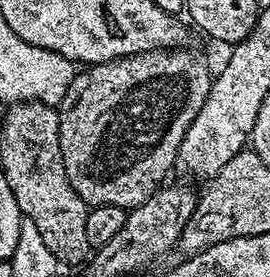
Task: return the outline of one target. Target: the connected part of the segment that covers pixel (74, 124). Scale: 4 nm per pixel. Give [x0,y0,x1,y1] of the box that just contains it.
[58,48,213,208]

